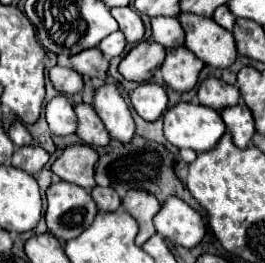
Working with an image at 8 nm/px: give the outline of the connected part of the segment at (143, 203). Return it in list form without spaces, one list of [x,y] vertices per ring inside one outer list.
[[[130,189],[122,199],[122,209],[126,213],[130,213],[140,225],[140,231],[136,235],[136,245],[146,243],[156,233],[154,225],[152,225],[154,215],[160,211],[160,203],[156,201],[156,197],[152,197],[150,193],[144,193],[140,189]]]

